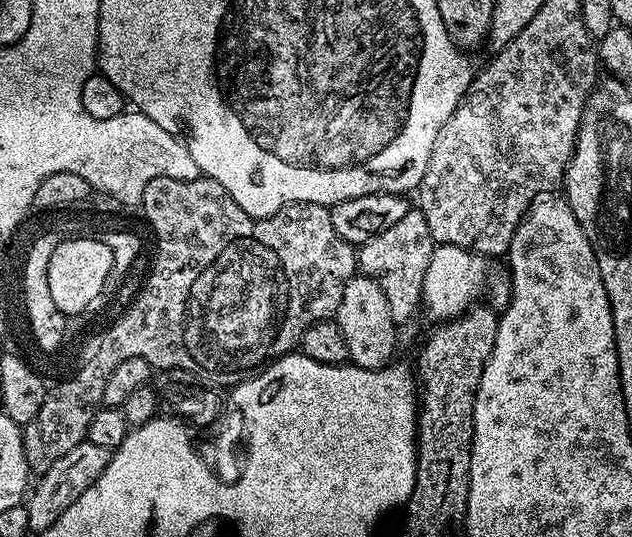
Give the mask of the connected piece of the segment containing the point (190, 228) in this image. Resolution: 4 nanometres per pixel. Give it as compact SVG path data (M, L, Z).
M200 174L196 180L178 180L177 178L153 178L149 186L145 186L141 211L147 215L155 236L159 239L159 253L155 256L155 264L150 265L149 271L135 295L135 301L122 313L123 316L116 324L108 326L104 332L91 336L83 344L79 352L79 369L72 374L68 380L63 380L59 385L48 387L45 402L41 402L41 410L32 424L22 425L23 445L25 446L25 458L32 473L42 474L57 462L57 458L65 458L69 450L73 450L87 439L89 422L93 422L93 414L103 404L103 391L105 390L105 378L113 374L113 369L125 358L145 358L152 369L162 370L164 368L176 368L177 370L189 370L193 375L206 378L212 385L227 384L234 386L246 380L248 376L260 371L268 362L278 360L280 356L292 355L302 345L305 330L322 320L330 320L334 317L336 310L341 306L341 294L345 294L345 286L357 272L357 252L337 229L333 227L330 207L322 204L287 204L277 214L267 217L266 220L254 220L221 186L221 182L210 180L208 176Z

